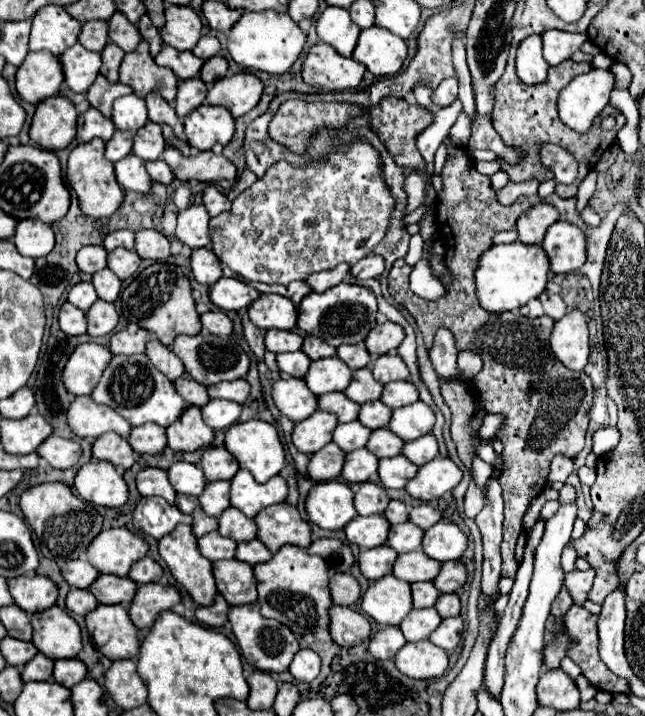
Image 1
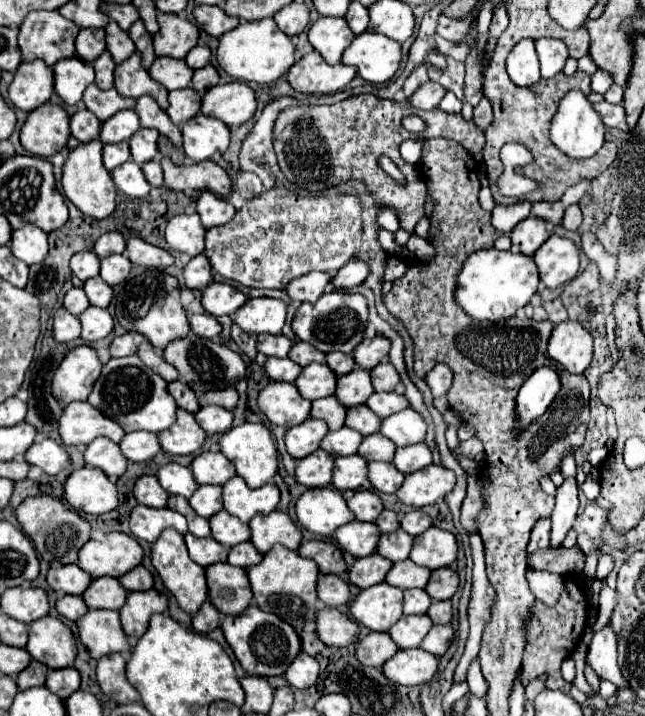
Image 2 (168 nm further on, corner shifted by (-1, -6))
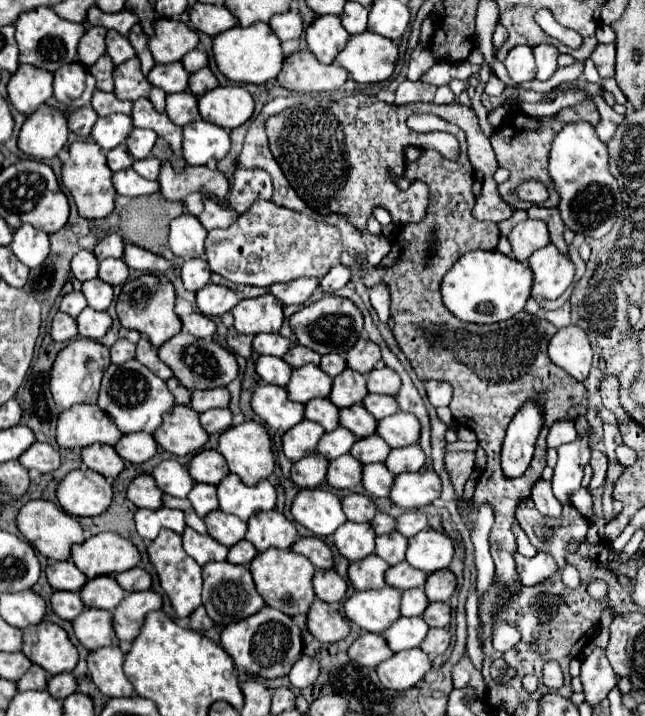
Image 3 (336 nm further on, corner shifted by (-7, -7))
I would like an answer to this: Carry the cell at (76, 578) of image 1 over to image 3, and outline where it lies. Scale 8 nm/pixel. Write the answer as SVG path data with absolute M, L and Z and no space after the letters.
M71 560L49 562L49 566L45 568L45 574L47 574L47 580L53 586L53 590L79 592L79 588L87 582L83 572L79 572L79 568L75 568L75 564Z

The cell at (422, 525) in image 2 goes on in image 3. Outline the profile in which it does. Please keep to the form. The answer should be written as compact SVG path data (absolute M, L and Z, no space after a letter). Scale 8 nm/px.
M421 510L405 512L405 514L401 514L401 516L397 518L397 530L399 530L403 536L407 536L407 538L415 536L417 532L425 530L427 526L429 526L429 524L427 524L427 518L425 518L425 514L423 514Z

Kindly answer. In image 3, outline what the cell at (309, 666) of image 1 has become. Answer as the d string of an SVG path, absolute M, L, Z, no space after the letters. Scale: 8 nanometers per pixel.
M301 656L289 672L289 680L297 688L311 686L317 680L317 676L319 676L319 662L317 658L311 656Z

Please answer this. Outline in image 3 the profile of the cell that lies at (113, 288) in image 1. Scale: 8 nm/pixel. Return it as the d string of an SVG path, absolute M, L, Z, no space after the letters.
M93 278L93 280L87 280L83 282L83 288L81 292L85 294L85 300L87 300L87 306L91 306L93 310L107 310L111 300L113 300L113 286L105 284L103 280L99 278Z

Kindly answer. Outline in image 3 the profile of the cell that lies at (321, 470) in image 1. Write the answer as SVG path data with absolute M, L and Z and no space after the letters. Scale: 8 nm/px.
M319 454L303 456L299 462L291 466L291 480L299 488L319 488L327 478L327 460Z

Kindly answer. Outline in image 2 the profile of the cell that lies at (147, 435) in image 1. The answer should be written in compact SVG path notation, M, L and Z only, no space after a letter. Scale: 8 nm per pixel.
M151 431L127 433L119 443L119 447L129 461L151 461L161 449L157 433Z

